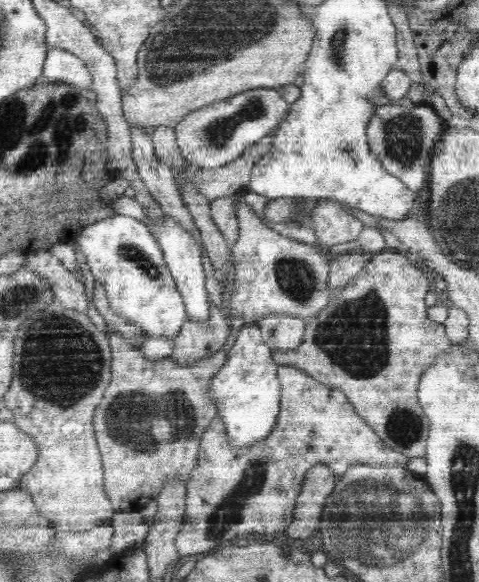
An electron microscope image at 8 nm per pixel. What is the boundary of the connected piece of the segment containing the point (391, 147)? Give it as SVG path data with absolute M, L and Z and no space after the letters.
M427 102L414 107L400 107L388 104L377 107L369 118L365 129L367 140L374 156L382 162L383 168L402 180L411 190L420 191L429 175L433 147L442 131L442 119Z

